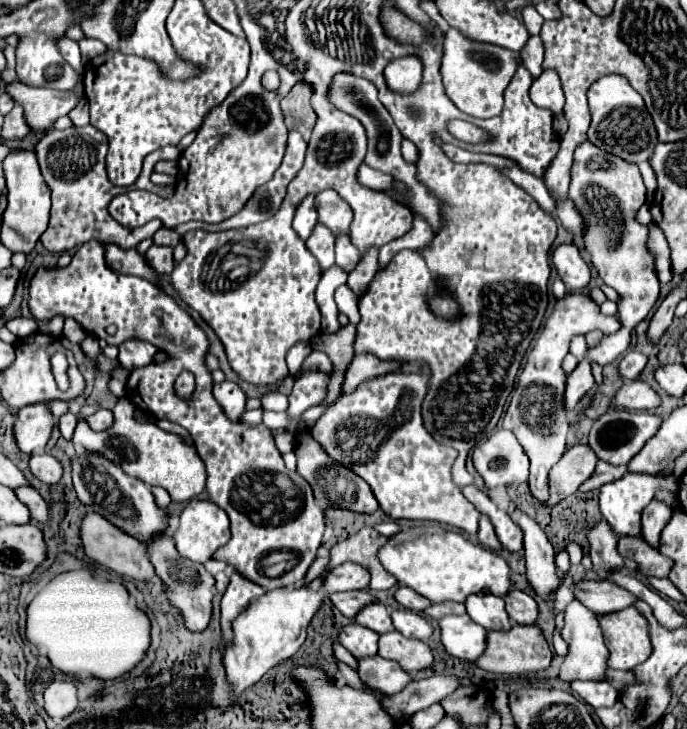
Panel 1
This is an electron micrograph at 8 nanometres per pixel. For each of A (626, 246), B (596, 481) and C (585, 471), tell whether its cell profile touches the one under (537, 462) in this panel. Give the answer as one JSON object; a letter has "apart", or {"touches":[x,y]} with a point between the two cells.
{"A":{"touches":[562,398]},"B":"apart","C":{"touches":[549,472]}}

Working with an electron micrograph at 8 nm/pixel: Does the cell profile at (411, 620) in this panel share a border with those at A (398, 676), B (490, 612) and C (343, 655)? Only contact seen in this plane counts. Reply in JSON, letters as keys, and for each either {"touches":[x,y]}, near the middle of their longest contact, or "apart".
{"A":"apart","B":"apart","C":"apart"}

